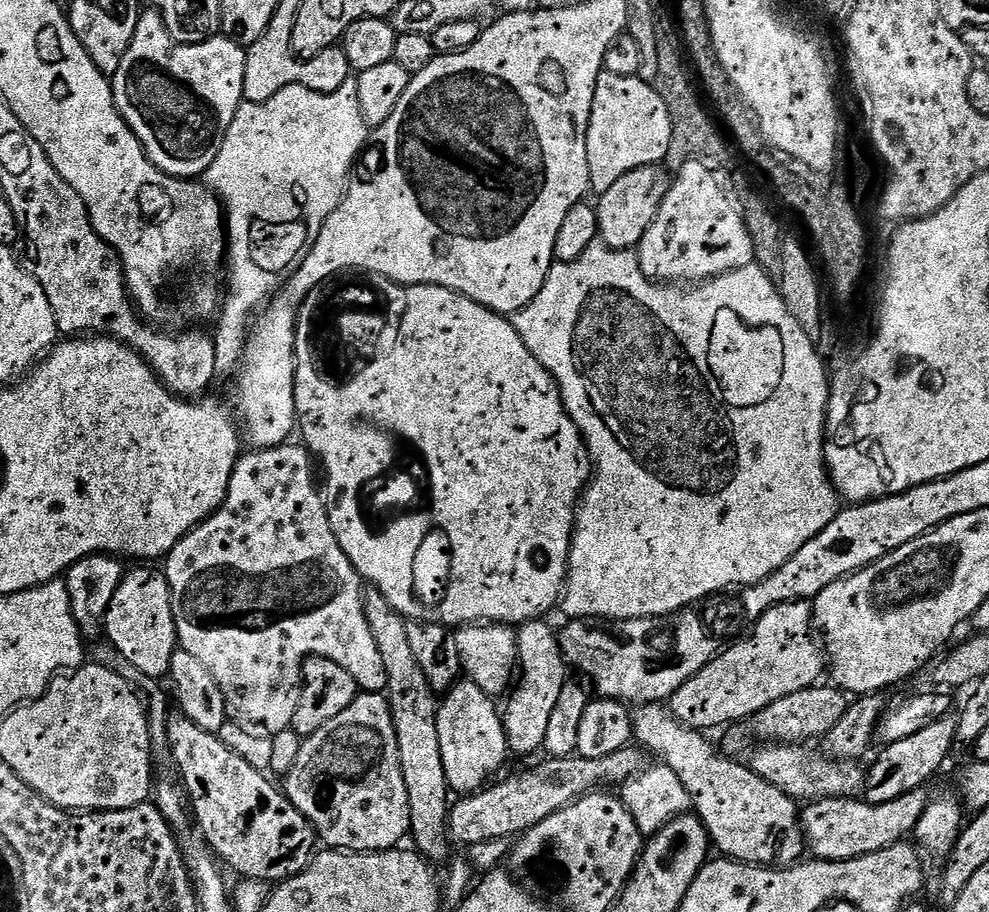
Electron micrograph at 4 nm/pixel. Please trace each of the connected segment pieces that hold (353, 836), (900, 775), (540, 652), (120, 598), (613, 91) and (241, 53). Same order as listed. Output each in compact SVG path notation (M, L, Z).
M360 692L354 698L354 702L350 702L350 706L346 706L346 710L342 710L342 714L338 714L338 718L330 718L330 722L326 722L326 726L322 726L322 730L318 730L314 734L303 737L300 749L298 750L298 758L294 758L294 766L283 777L283 791L286 793L290 803L299 810L299 812L312 823L316 830L316 835L321 841L324 840L329 849L343 850L353 854L363 854L365 852L390 852L401 847L400 844L410 832L410 806L406 798L406 778L402 778L402 762L398 758L398 734L394 730L394 718L392 717L392 708L388 705L387 695L379 692Z
M949 714L943 720L926 726L926 730L918 730L918 734L914 734L914 738L902 738L902 742L887 745L883 749L884 753L873 762L872 769L867 769L862 785L863 799L867 800L869 804L881 804L882 802L890 802L899 796L905 796L908 792L923 789L925 787L924 783L943 766L944 759L951 754L952 748L954 749L956 724L957 717Z
M544 618L528 620L519 625L516 634L518 679L507 697L508 709L505 707L502 712L508 750L513 757L532 756L543 749L550 713L558 702L558 694L562 694L562 686L569 679L570 665L560 652L557 629L552 629L548 622Z
M136 566L136 569L125 571L118 590L106 610L102 629L107 643L130 662L130 666L142 670L150 678L160 680L172 671L172 655L178 651L174 610L170 598L170 586L163 571L156 572L152 566Z
M601 72L594 90L586 142L591 191L606 193L618 178L626 178L626 174L647 164L660 164L668 155L671 137L670 110L653 85L640 80L639 76L622 78L618 74Z
M141 11L130 50L126 50L126 58L122 58L122 66L118 66L116 73L110 77L110 83L116 109L158 170L185 178L200 178L208 171L210 162L218 158L218 150L226 138L230 122L234 122L234 114L238 114L240 105L245 103L247 57L248 53L241 45L223 34L200 44L177 44L159 12Z

